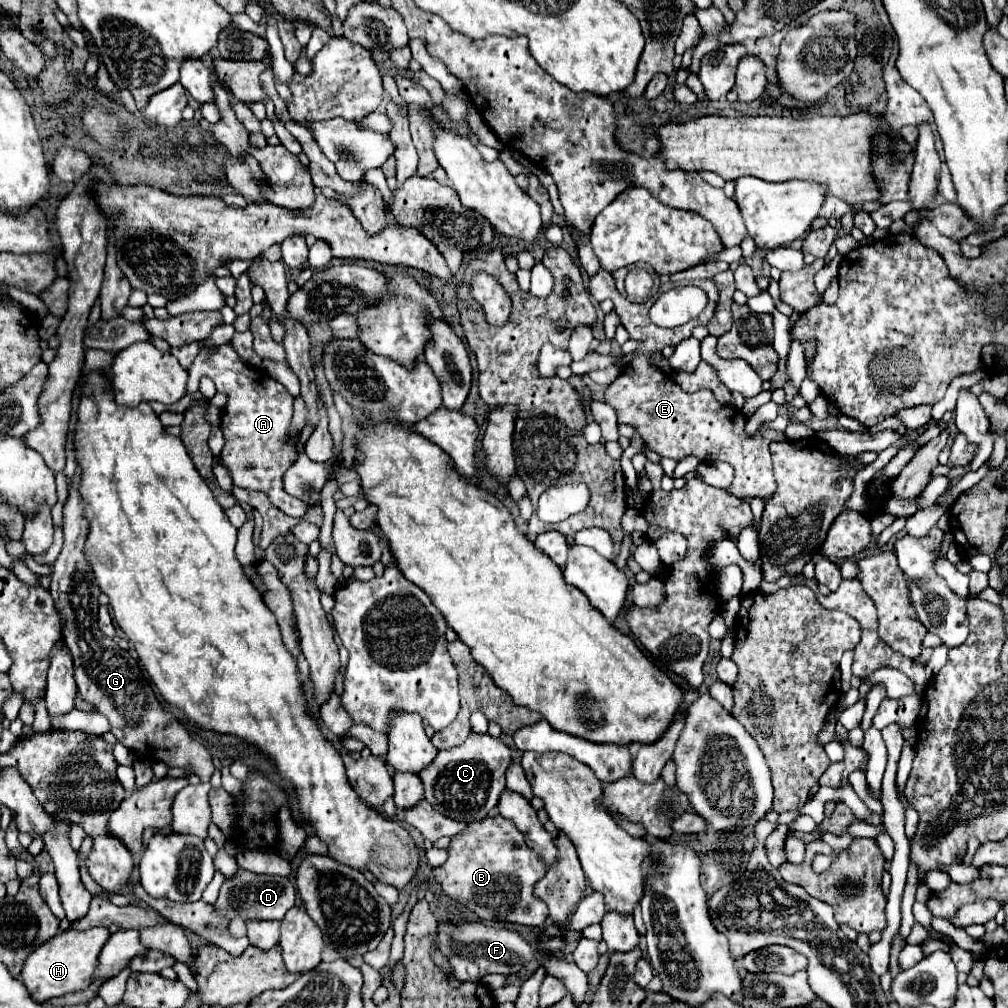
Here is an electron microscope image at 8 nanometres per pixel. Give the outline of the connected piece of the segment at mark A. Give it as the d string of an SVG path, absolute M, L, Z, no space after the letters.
M229 344L201 348L187 372L187 394L196 392L200 379L207 376L215 382L219 392L229 396L221 414L221 430L225 436L221 462L231 470L233 484L247 490L263 490L281 512L303 518L311 506L305 506L301 498L293 498L283 490L283 476L297 458L299 442L299 434L289 434L293 422L293 396L265 370L247 366Z

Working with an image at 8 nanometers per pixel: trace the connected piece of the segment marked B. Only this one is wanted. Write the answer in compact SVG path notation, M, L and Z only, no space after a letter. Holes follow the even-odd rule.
M487 816L481 822L469 824L463 832L453 836L449 844L449 858L443 866L435 868L435 878L445 890L447 896L453 900L465 904L471 908L481 920L503 920L503 922L517 922L525 926L541 926L547 920L547 906L541 900L533 898L533 884L543 878L548 871L548 867L538 854L528 846L523 846L525 836L513 826L513 822L505 820L503 816ZM513 844L519 844L517 850L513 850Z

